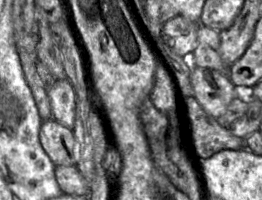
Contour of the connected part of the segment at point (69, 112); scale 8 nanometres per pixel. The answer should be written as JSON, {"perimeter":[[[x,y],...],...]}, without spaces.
{"perimeter":[[[67,78],[56,80],[47,91],[52,117],[72,129],[75,122],[75,92]]]}

